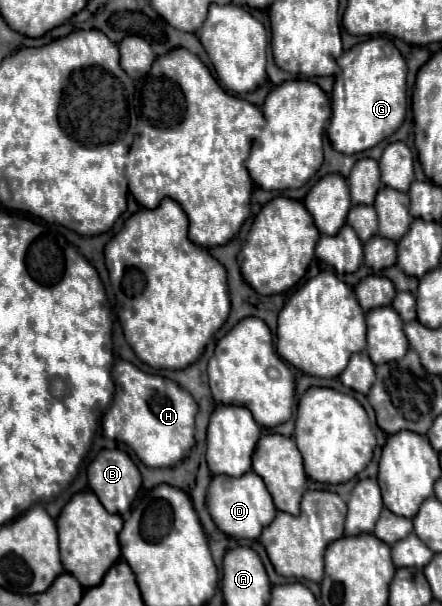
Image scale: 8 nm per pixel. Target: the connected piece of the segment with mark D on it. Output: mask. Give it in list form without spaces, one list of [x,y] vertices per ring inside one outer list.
[[[253,470],[245,472],[245,476],[239,478],[213,476],[207,490],[207,508],[217,528],[233,538],[259,538],[265,524],[269,524],[277,512],[273,498],[265,488],[265,482]]]

